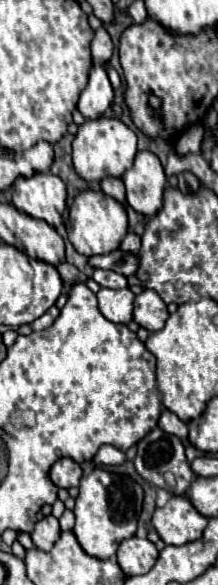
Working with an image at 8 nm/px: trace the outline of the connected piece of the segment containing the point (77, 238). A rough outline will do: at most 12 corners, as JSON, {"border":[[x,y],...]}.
{"border":[[84,190],[68,238],[84,256],[110,254],[128,232],[126,208]]}

